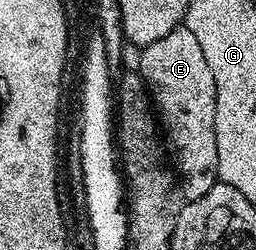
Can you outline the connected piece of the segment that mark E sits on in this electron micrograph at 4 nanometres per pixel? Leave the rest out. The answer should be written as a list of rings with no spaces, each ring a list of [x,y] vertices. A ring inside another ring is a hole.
[[[184,27],[173,29],[168,35],[164,35],[164,39],[156,39],[156,43],[143,45],[141,48],[138,72],[141,73],[142,81],[154,103],[160,129],[164,134],[164,145],[172,158],[177,184],[186,201],[195,201],[200,199],[200,195],[208,195],[208,191],[219,184],[216,159],[216,79],[208,68],[208,59],[204,59],[204,51],[196,40],[196,35],[192,35],[192,31]]]

